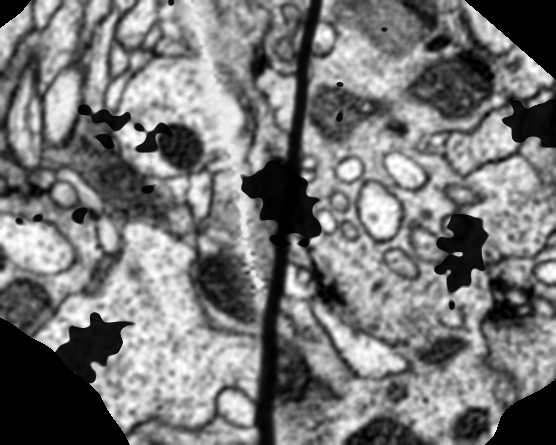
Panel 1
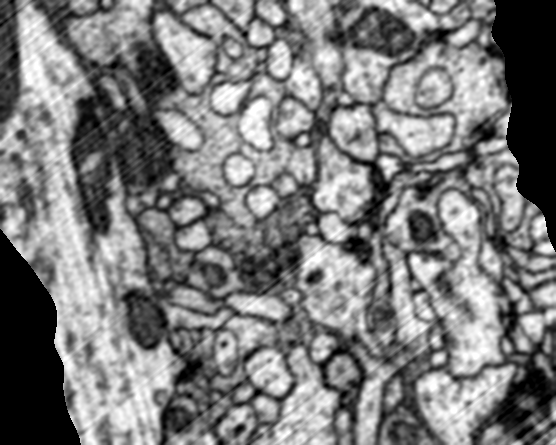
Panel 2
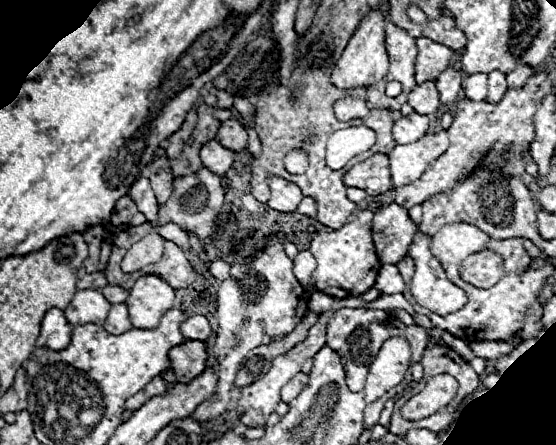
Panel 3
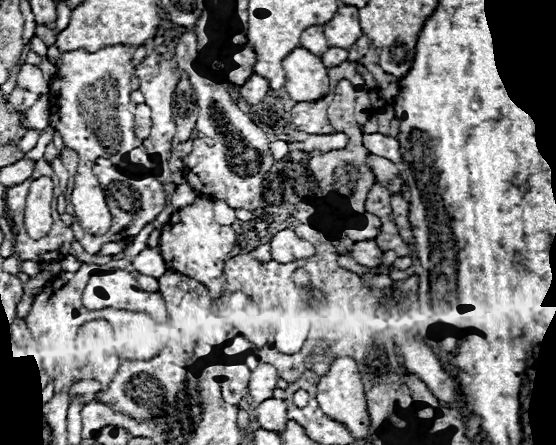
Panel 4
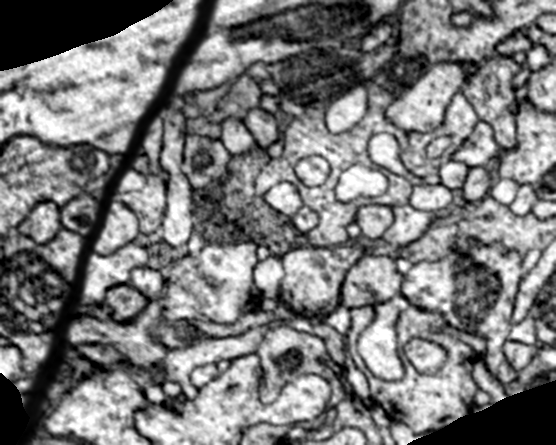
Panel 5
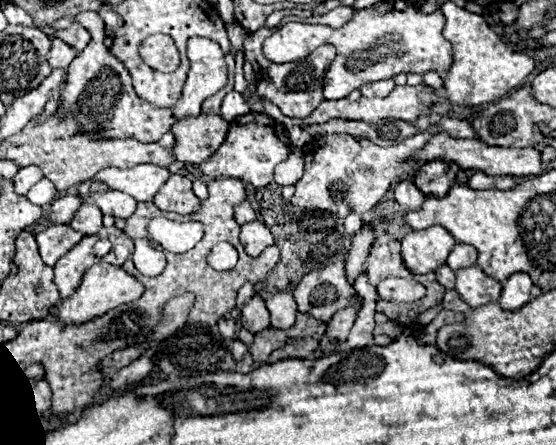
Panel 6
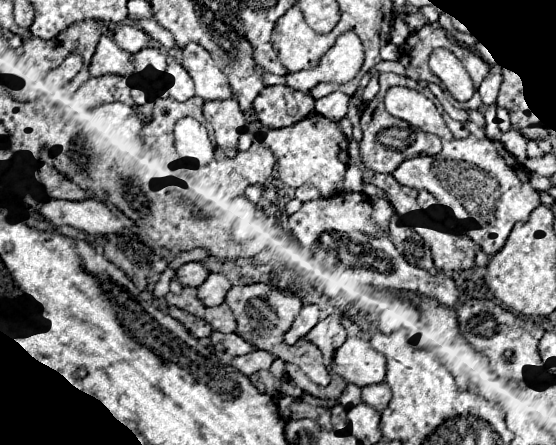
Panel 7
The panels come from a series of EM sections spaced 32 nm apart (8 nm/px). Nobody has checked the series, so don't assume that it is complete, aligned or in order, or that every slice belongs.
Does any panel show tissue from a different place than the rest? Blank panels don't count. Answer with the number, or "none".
1

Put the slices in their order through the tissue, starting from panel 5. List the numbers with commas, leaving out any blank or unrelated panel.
5, 2, 6, 3, 4, 7

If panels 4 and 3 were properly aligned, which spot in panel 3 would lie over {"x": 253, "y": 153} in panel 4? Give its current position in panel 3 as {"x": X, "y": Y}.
{"x": 240, "y": 283}

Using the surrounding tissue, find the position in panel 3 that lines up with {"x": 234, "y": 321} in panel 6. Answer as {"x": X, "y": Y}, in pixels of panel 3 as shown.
{"x": 245, "y": 119}

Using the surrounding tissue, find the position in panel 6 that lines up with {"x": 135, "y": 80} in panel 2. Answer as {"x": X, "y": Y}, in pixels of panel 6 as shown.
{"x": 120, "y": 349}

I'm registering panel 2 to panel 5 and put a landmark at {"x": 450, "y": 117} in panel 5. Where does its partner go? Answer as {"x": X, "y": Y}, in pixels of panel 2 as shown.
{"x": 203, "y": 28}

